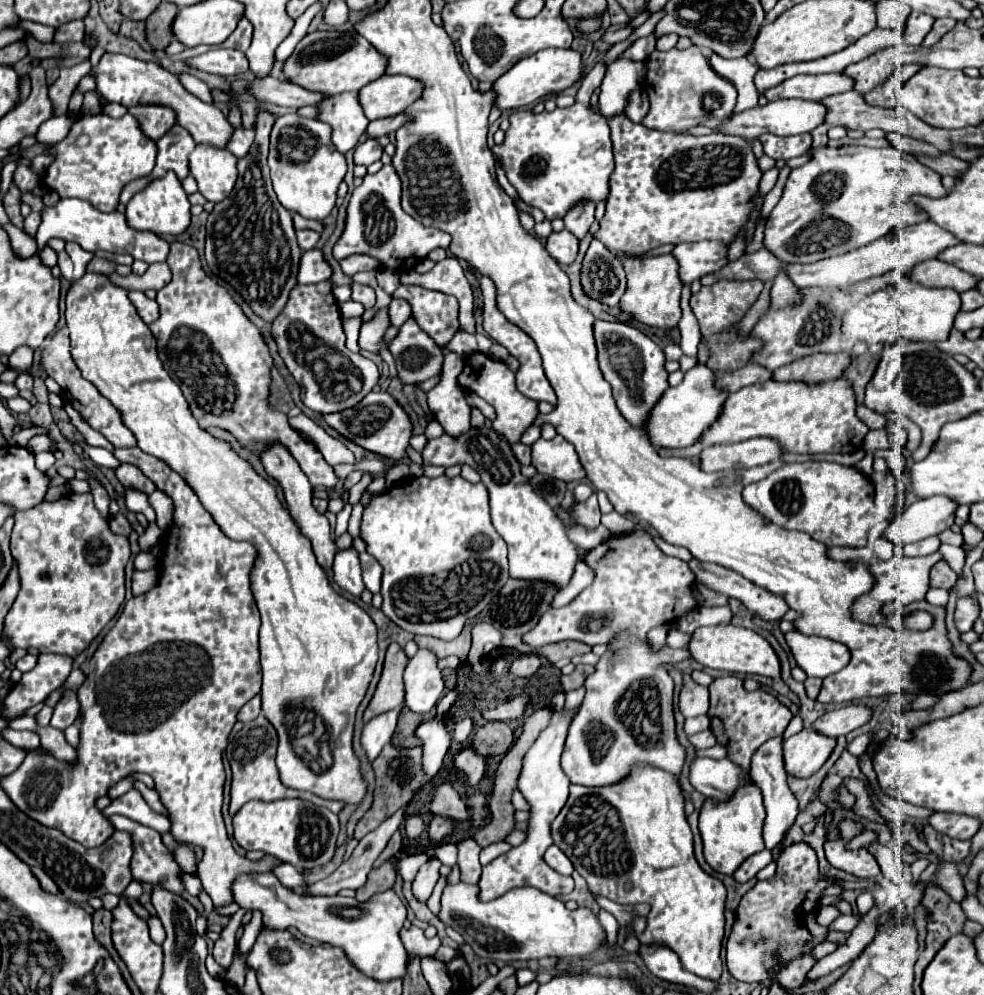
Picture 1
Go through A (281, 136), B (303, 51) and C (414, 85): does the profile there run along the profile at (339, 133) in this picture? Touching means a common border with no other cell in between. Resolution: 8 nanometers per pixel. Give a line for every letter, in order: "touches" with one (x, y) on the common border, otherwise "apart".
A: touches (331, 135)
B: touches (343, 92)
C: touches (362, 108)

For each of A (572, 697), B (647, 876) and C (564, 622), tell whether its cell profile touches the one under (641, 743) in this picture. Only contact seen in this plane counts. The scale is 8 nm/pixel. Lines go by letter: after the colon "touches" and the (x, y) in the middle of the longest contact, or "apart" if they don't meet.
A: touches (584, 696)
B: touches (628, 776)
C: touches (635, 641)

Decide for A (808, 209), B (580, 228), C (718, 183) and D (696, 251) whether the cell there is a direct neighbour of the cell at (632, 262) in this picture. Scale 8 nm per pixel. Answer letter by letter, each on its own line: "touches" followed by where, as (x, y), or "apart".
A: apart
B: apart
C: touches (636, 253)
D: touches (678, 267)

